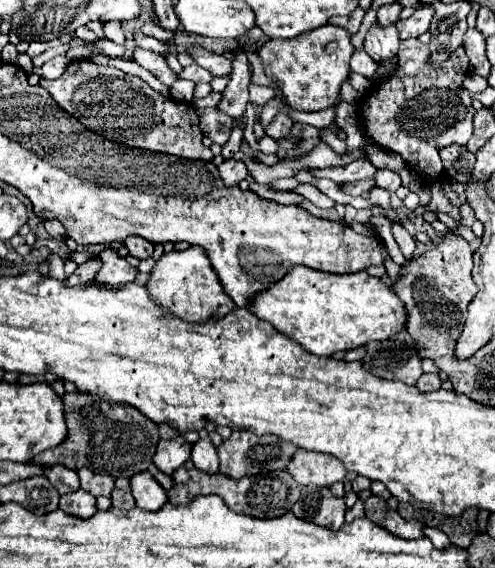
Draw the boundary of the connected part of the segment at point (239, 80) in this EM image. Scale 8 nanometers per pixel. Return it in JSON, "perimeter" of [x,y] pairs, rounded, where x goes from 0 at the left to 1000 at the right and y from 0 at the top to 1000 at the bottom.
{"perimeter":[[[473,90],[473,125],[465,132],[465,146],[448,164],[448,178],[440,185],[444,195],[481,210],[493,202],[501,185],[501,150],[505,150],[505,121],[497,90]]]}

